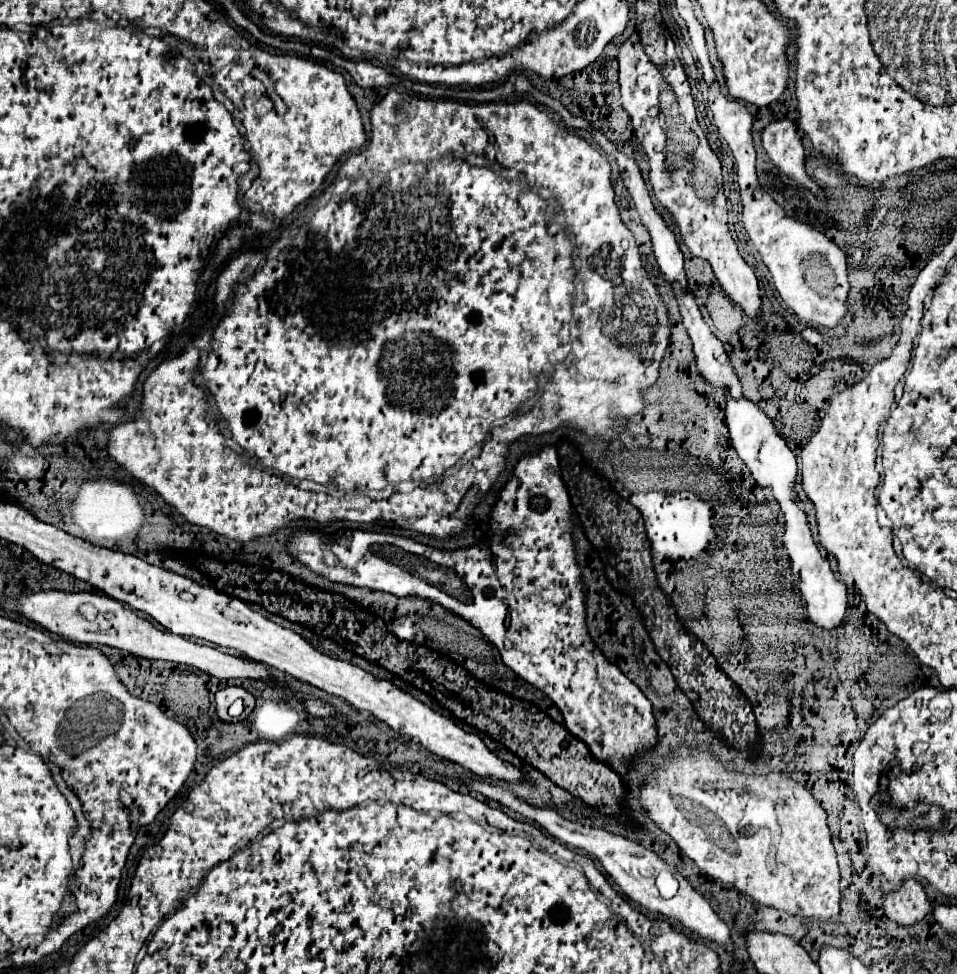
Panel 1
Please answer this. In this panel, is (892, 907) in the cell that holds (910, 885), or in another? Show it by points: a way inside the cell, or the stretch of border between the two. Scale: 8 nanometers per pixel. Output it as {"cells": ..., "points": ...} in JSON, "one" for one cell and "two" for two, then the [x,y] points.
{"cells":"one","points":[[896,895],[889,902]]}

